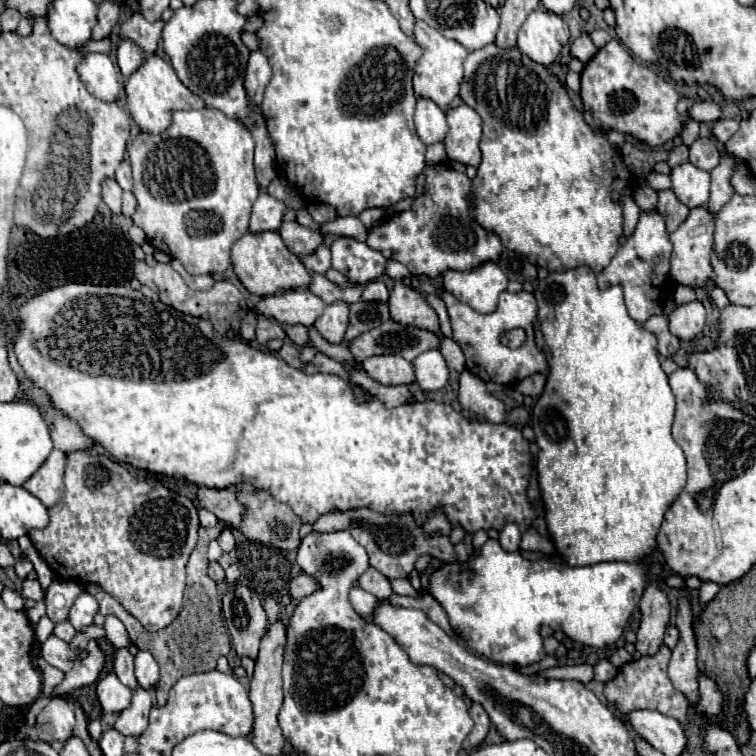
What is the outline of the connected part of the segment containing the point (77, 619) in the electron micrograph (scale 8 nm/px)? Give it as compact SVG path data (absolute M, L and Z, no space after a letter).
M83 592L75 600L75 604L71 606L71 610L69 610L69 622L73 624L75 630L85 628L85 626L91 626L93 624L93 616L97 614L97 608L99 608L97 600L91 594Z

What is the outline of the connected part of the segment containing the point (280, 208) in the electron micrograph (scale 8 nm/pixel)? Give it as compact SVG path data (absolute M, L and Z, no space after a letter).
M265 190L259 192L259 198L253 204L249 230L251 232L265 232L265 230L277 230L283 224L283 216L287 212L285 202L273 198Z

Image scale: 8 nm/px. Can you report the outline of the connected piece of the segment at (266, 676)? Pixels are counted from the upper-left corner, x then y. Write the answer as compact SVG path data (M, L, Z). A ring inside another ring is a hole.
M277 620L269 624L267 632L261 638L261 650L255 660L255 672L251 678L251 704L255 710L255 726L253 726L253 744L267 754L281 754L285 746L283 732L277 722L277 714L283 706L283 682L281 682L281 664L283 664L283 654L285 654L285 642L287 642L287 632L285 632L285 622Z

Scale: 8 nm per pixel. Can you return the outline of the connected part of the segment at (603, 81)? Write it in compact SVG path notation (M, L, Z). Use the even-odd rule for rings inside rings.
M619 40L605 44L581 72L581 98L601 130L617 130L637 138L639 142L659 148L677 138L683 130L681 114L677 112L679 92L651 68L633 60Z

